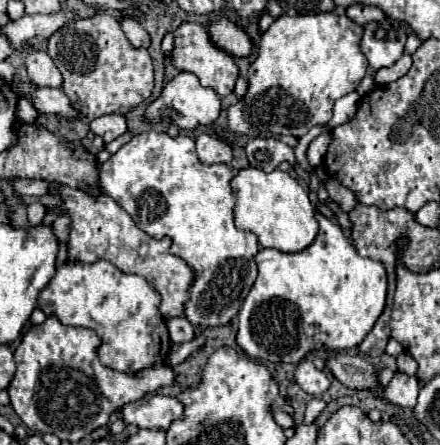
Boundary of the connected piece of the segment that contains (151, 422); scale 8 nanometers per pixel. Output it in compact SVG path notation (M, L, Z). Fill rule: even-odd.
M154 395L154 397L144 397L140 401L128 403L126 407L120 409L124 423L132 423L144 429L168 429L172 421L182 419L184 415L184 405L176 397L166 397L166 395Z

